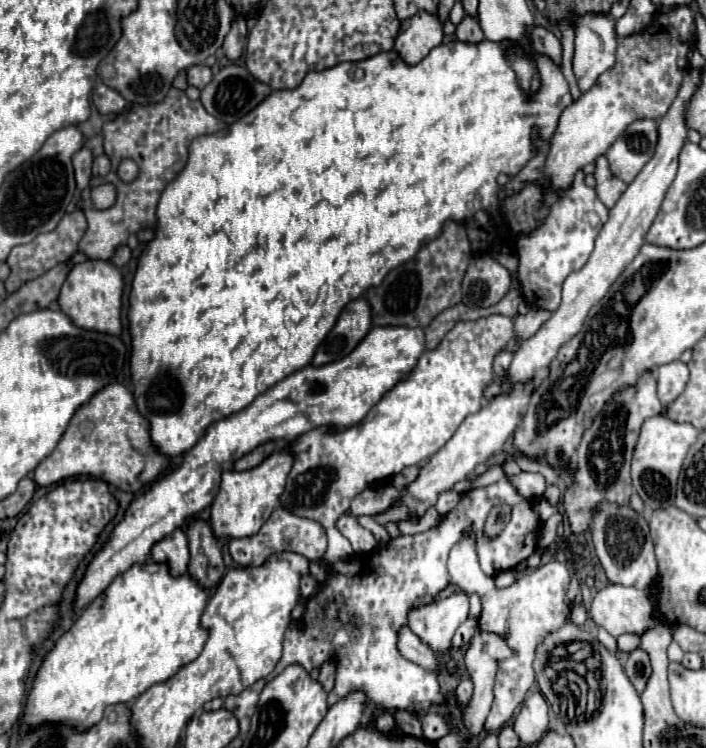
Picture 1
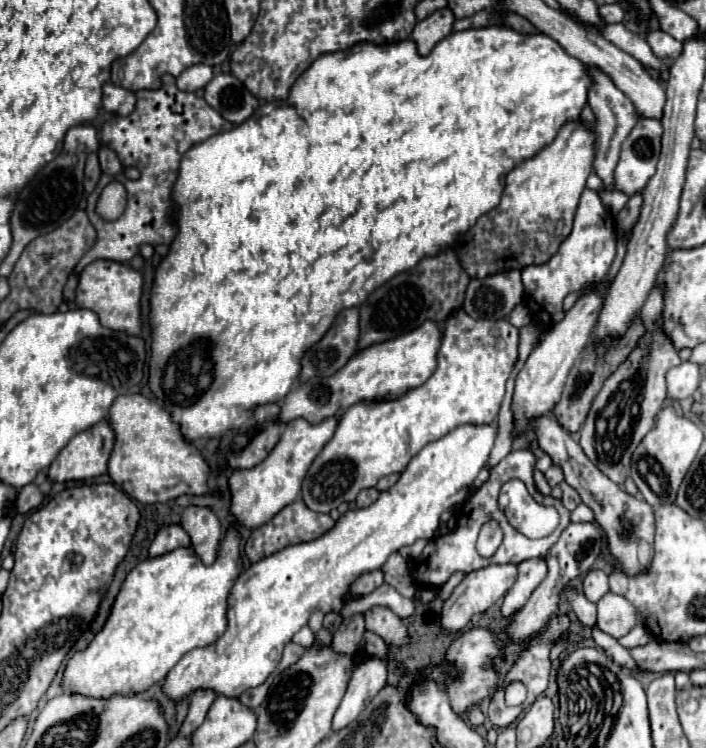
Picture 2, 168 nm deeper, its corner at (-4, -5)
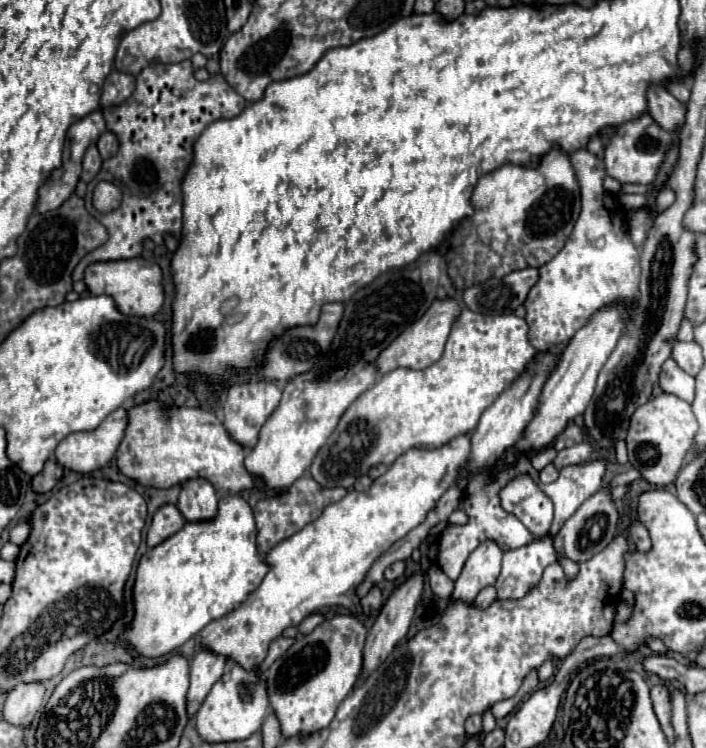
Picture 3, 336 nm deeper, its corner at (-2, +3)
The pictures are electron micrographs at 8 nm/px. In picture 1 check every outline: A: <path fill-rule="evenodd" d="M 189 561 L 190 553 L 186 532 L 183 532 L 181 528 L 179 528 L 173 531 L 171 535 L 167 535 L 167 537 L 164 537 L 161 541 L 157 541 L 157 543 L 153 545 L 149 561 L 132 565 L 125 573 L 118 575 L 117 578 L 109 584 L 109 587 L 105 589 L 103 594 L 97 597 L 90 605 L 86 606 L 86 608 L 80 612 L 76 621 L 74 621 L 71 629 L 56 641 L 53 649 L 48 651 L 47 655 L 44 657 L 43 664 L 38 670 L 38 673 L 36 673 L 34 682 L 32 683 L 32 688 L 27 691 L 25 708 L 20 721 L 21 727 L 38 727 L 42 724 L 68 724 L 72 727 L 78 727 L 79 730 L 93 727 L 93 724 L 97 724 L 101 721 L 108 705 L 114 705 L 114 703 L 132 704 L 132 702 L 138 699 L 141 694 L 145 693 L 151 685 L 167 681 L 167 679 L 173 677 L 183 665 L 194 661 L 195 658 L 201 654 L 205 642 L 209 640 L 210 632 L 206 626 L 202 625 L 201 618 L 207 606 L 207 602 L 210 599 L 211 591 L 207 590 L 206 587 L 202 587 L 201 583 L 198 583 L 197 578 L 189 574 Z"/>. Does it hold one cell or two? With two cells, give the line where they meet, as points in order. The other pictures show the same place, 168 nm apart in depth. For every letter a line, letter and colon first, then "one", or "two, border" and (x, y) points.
A: two, border (149, 561), (164, 561), (173, 574), (187, 572)

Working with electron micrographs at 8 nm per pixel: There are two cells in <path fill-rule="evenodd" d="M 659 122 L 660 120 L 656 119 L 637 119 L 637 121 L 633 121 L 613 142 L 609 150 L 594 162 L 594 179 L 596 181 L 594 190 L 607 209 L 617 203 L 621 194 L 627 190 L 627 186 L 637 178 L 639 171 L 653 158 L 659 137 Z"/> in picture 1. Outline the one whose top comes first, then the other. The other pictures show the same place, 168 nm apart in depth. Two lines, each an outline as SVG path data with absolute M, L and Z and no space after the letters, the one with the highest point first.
M656 119L633 121L605 152L612 174L627 186L653 158L659 137L659 122Z
M604 154L594 164L594 179L596 181L594 190L597 193L597 197L603 202L603 205L610 209L617 203L621 194L627 190L627 185L612 174L608 159L606 159Z

